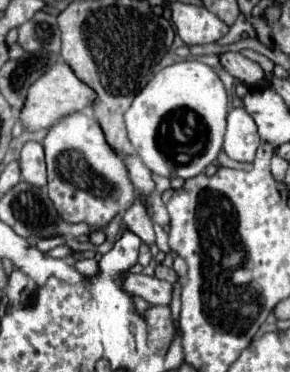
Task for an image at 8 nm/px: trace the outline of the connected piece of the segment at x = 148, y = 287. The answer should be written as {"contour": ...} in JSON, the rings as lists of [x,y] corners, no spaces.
{"contour":[[[128,275],[126,291],[144,297],[150,305],[170,305],[172,301],[172,283],[148,275]]]}

